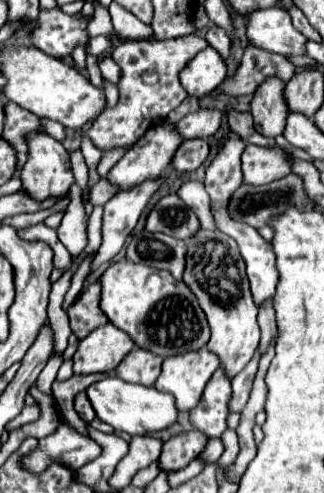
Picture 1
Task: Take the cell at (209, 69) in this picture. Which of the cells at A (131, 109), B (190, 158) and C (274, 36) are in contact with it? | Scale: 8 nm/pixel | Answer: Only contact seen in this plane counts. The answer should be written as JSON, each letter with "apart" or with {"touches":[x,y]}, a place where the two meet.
{"A":{"touches":[185,67]},"B":"apart","C":"apart"}

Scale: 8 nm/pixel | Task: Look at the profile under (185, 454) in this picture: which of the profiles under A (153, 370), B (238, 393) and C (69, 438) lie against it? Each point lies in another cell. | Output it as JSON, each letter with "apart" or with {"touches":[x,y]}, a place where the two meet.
{"A":"apart","B":"apart","C":"apart"}

